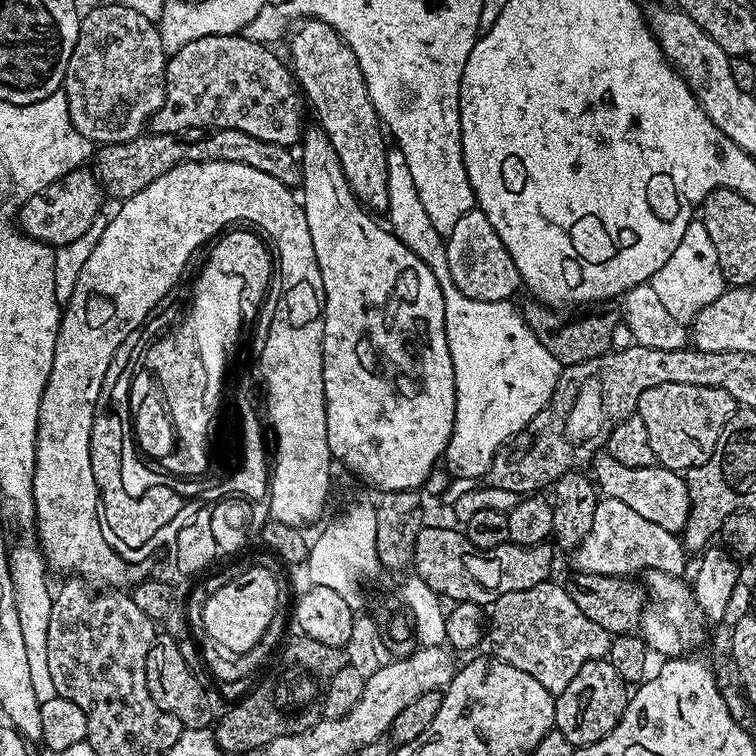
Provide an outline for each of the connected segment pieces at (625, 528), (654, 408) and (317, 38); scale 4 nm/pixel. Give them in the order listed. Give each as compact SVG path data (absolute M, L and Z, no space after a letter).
M604 498L599 501L594 510L594 522L589 536L575 548L576 566L574 568L576 572L593 572L621 578L632 578L635 577L635 572L644 574L649 570L664 572L667 576L683 577L685 575L684 556L686 557L686 549L677 533L654 525L649 519L642 518L637 511L630 510L623 502Z
M650 386L638 398L635 415L642 418L646 426L646 434L650 434L650 450L654 450L656 464L670 468L676 473L683 473L689 468L702 466L714 454L714 446L718 442L718 434L722 434L722 426L738 410L738 405L726 390L718 390L714 386Z
M304 18L295 28L291 33L292 41L290 36L287 44L288 52L292 55L290 68L303 99L310 105L311 111L312 108L316 111L320 119L317 120L318 127L330 138L330 146L334 146L338 153L342 172L357 200L373 213L385 213L389 206L386 181L388 142L380 116L370 102L368 83L365 82L358 58L326 22Z

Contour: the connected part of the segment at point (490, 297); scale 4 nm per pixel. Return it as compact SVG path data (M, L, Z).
M474 206L462 214L462 219L454 225L454 230L447 233L446 247L450 278L454 278L458 290L470 298L482 302L498 302L512 300L515 292L521 291L518 266L514 266L514 258L510 258L506 246L502 246L502 238L498 238L494 226L490 226L490 218L486 218L482 209Z

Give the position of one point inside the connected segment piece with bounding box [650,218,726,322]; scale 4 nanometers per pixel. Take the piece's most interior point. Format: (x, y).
(692, 279)

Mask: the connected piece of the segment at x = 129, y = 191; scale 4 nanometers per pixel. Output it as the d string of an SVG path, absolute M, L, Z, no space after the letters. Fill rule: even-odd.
M191 128L178 130L174 134L162 134L149 131L135 140L121 144L110 144L101 147L94 156L95 175L100 181L101 189L123 202L130 199L138 190L150 186L154 178L162 178L166 170L186 162L242 162L242 166L254 166L254 170L262 170L262 174L270 174L270 178L278 178L288 188L300 188L300 161L292 148L278 146L274 142L262 142L262 138L254 138L242 130L229 128Z

